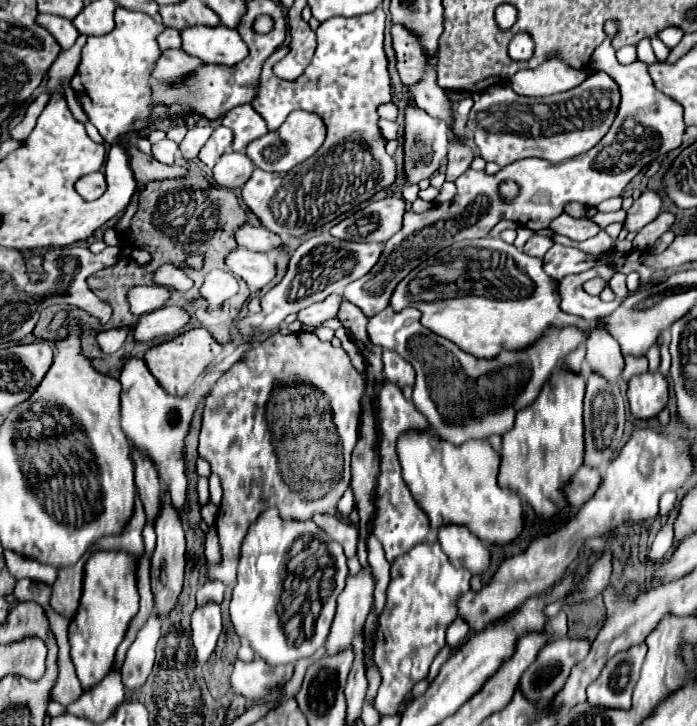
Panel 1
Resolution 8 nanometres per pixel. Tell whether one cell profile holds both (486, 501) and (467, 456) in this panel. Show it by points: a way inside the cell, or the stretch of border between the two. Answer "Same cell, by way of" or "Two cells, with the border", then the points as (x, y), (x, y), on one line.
Same cell, by way of (475, 495)

